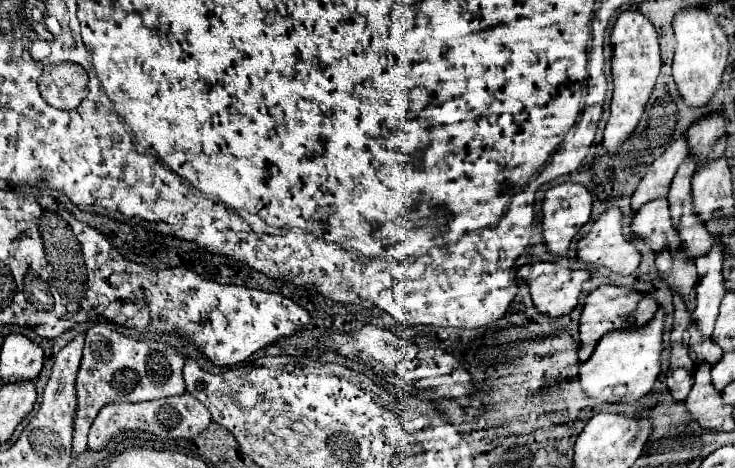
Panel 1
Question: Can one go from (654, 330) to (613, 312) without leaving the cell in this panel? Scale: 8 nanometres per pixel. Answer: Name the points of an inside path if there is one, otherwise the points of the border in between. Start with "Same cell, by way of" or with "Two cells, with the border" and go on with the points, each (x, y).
Two cells, with the border (581, 363), (590, 358), (602, 336), (617, 329), (643, 327), (644, 324), (648, 323), (648, 320), (655, 316), (656, 310), (659, 307)

